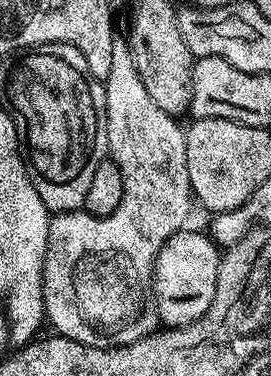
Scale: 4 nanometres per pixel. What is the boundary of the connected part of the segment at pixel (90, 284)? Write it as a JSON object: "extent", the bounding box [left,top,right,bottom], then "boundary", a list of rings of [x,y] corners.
{"extent":[41,38,191,348],"boundary":[[[125,38],[114,39],[111,46],[111,70],[104,80],[105,105],[107,106],[107,122],[115,126],[115,140],[121,143],[121,156],[119,163],[123,174],[123,202],[119,202],[117,209],[109,216],[92,216],[84,210],[75,212],[59,212],[49,217],[49,229],[47,230],[47,246],[45,247],[45,260],[42,262],[41,285],[43,286],[43,298],[45,299],[45,314],[48,323],[53,323],[52,331],[59,336],[66,336],[75,342],[83,342],[87,346],[99,346],[100,348],[114,348],[124,344],[133,344],[139,338],[148,336],[150,332],[156,332],[159,328],[157,314],[157,298],[153,294],[153,263],[159,254],[159,250],[176,232],[186,227],[185,219],[189,216],[189,200],[191,204],[191,189],[187,178],[187,146],[185,145],[185,128],[174,117],[168,116],[159,106],[155,106],[151,94],[147,94],[147,86],[143,86],[143,78],[139,78],[139,70],[135,70],[133,55],[129,49],[129,41]]]}

